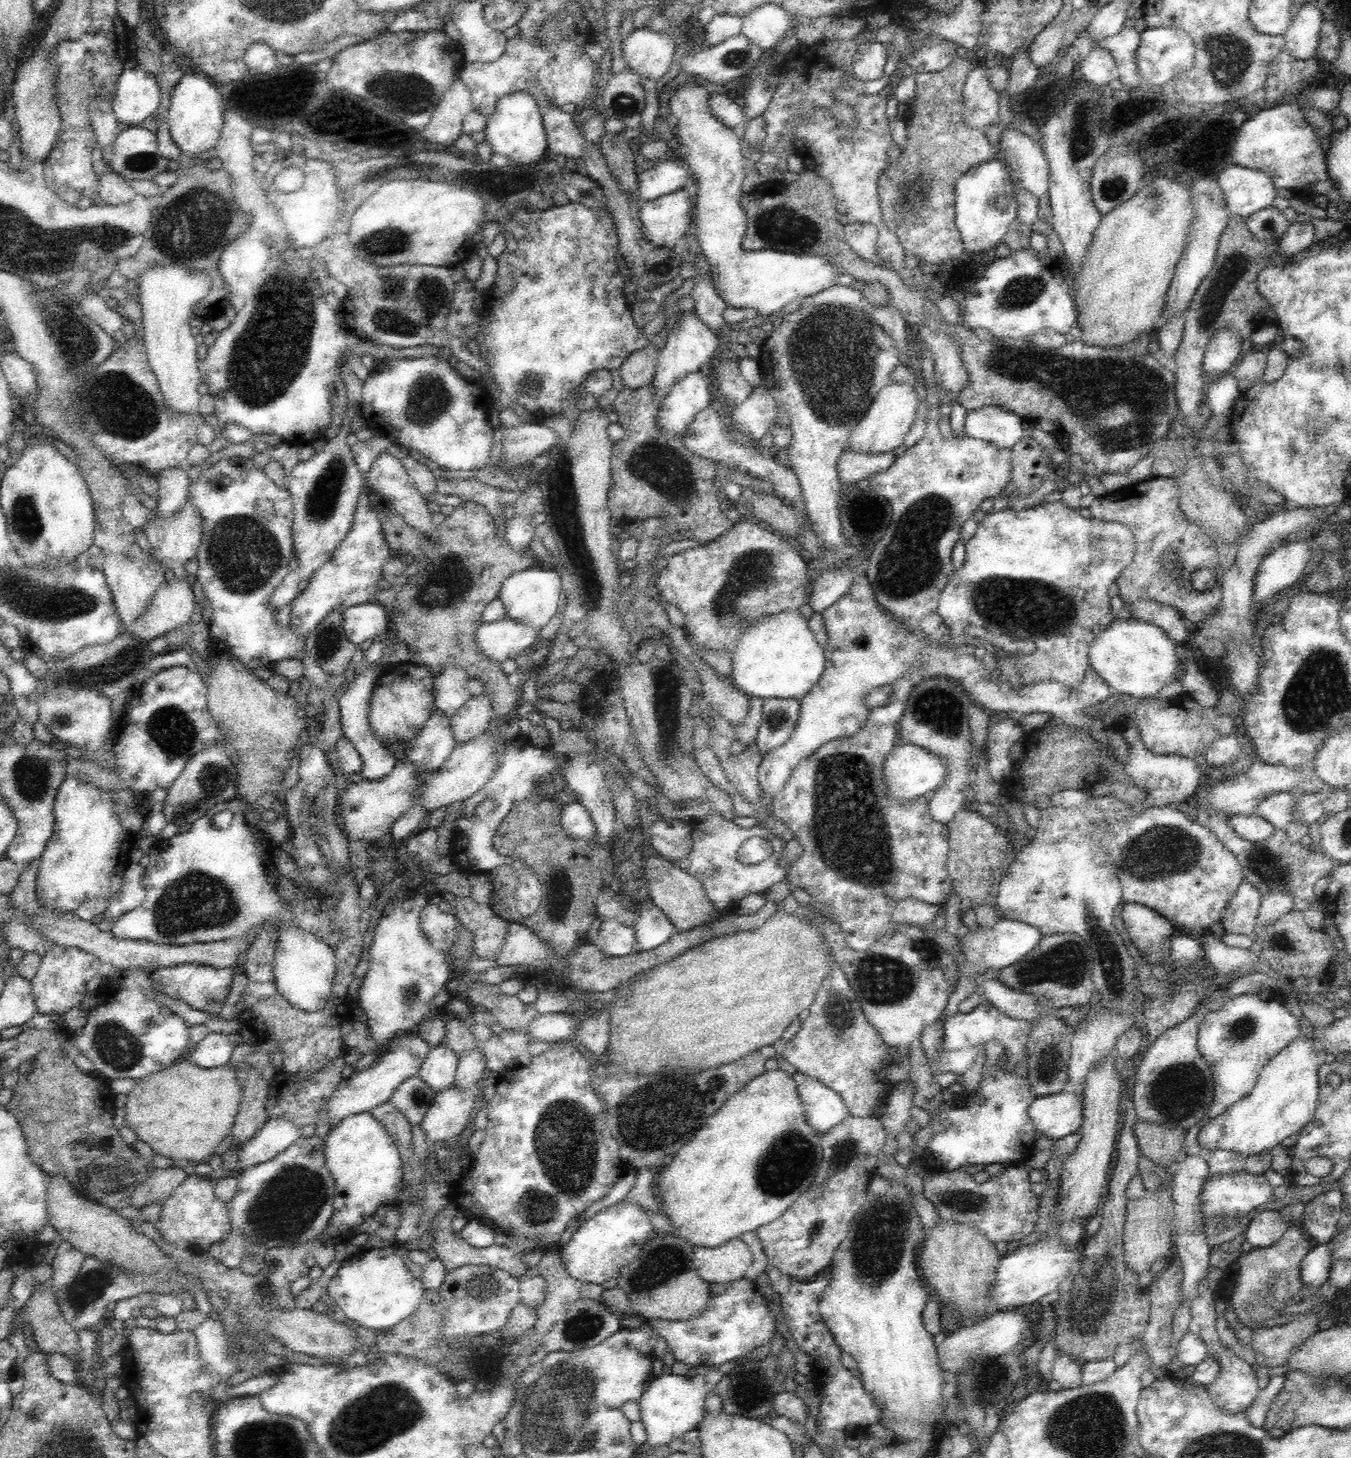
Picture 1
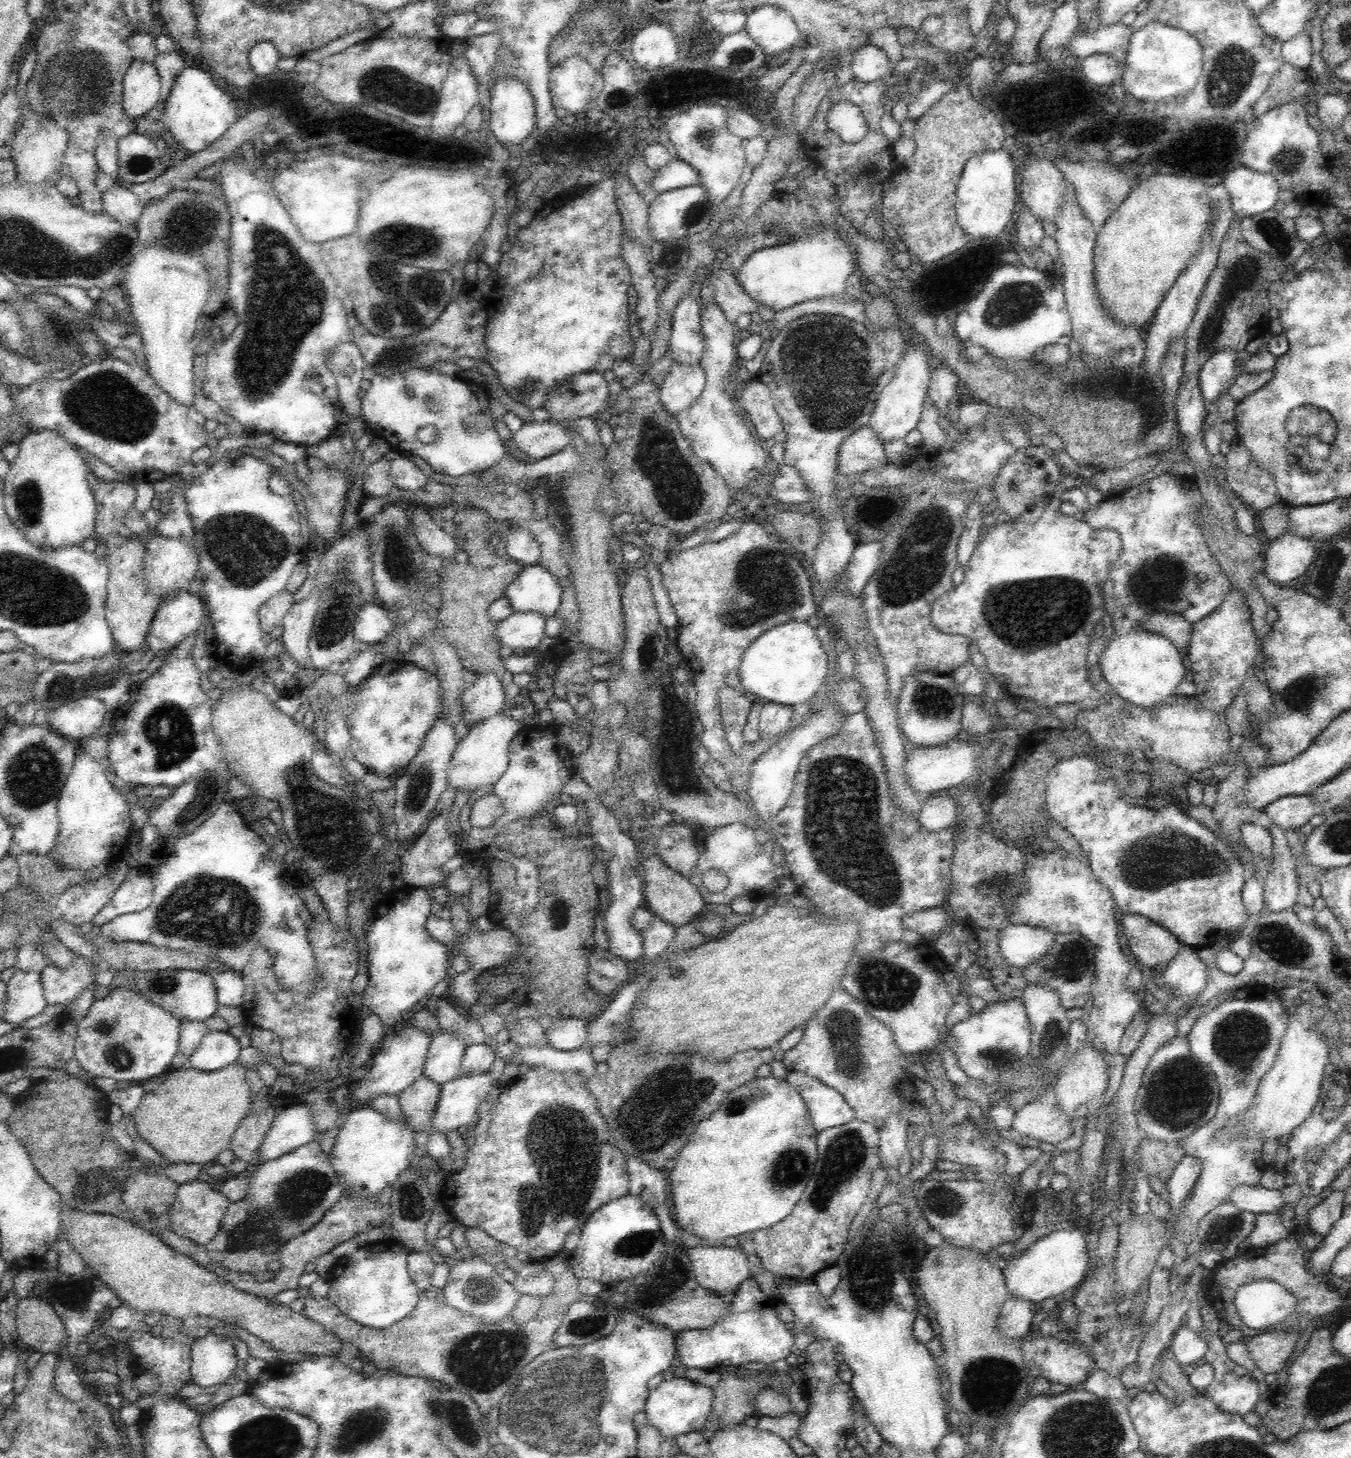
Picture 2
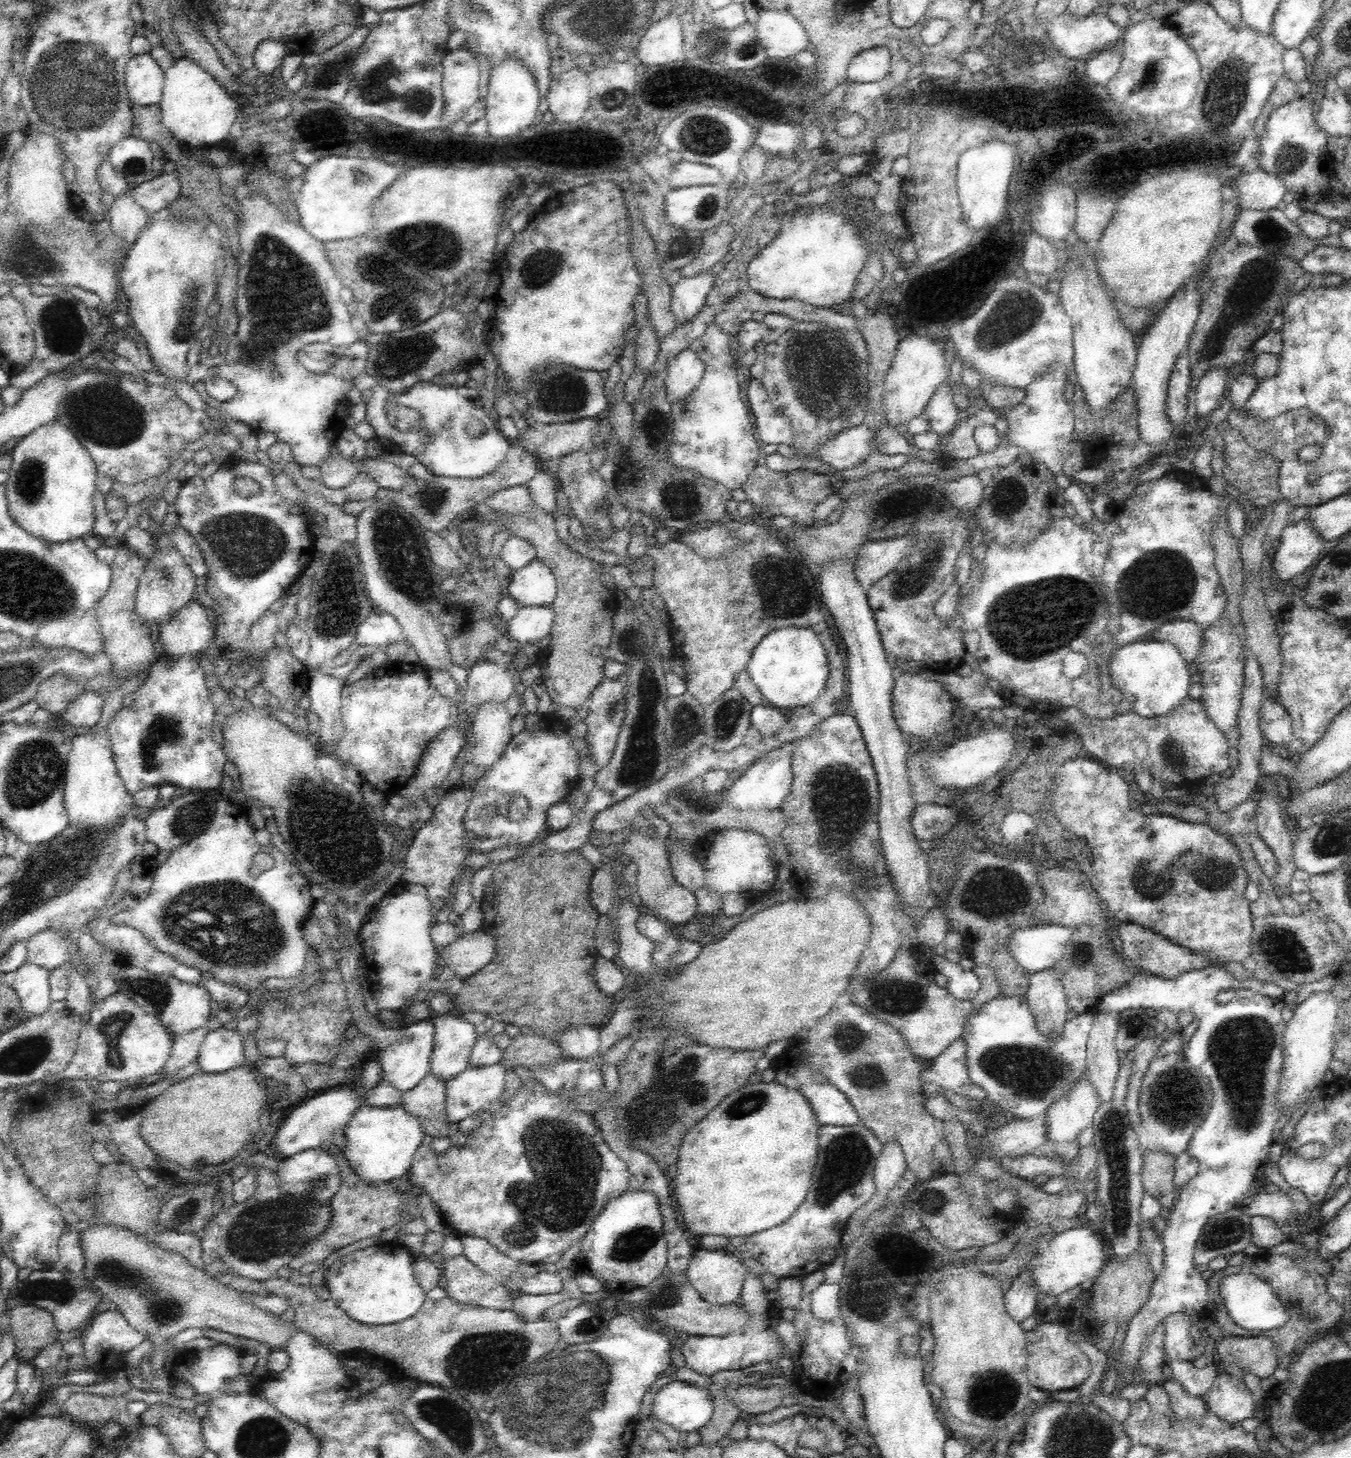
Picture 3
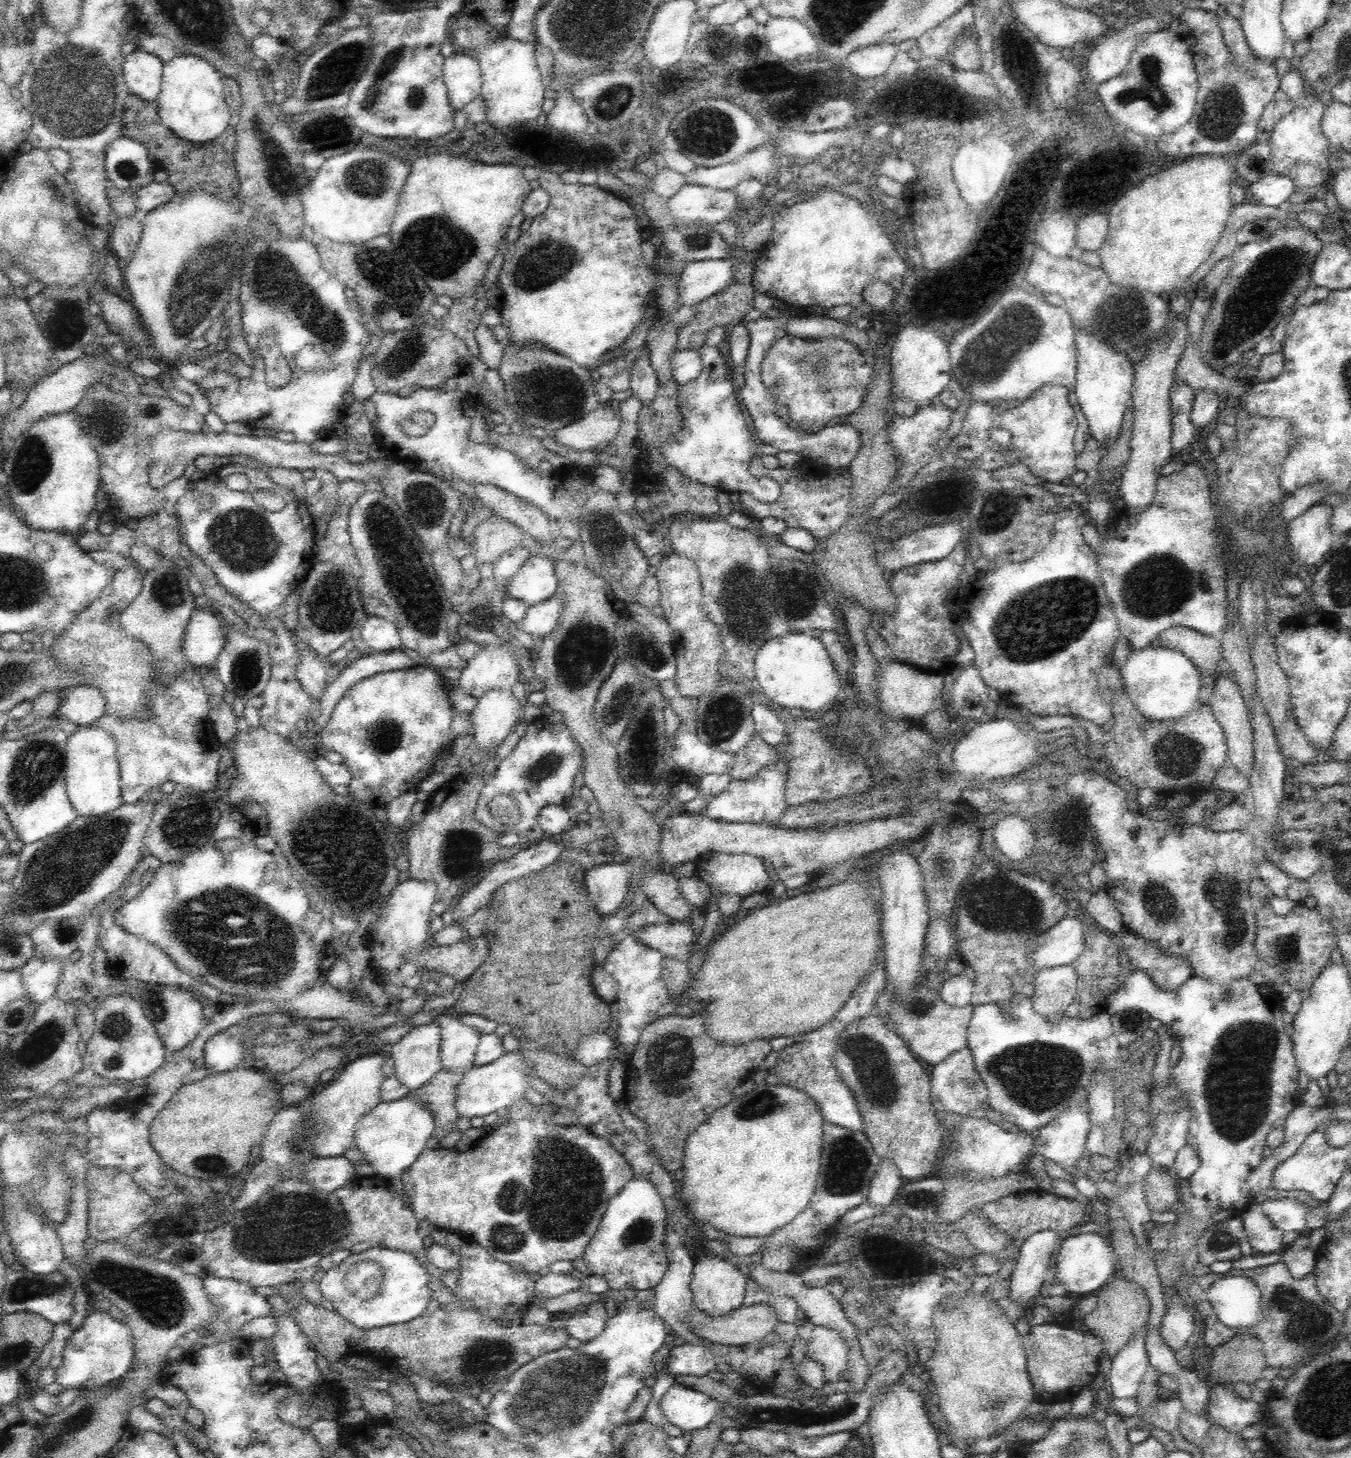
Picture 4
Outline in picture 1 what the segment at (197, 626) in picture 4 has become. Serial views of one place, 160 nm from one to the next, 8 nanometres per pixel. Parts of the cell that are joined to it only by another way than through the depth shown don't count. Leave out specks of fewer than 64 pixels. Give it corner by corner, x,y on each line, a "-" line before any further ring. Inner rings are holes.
178,578
171,582
165,580
160,589
156,590
146,611
129,627
129,631
134,636
144,640
158,638
158,636
162,636
166,632
170,633
170,630
189,622
196,604
192,588
186,580
179,580

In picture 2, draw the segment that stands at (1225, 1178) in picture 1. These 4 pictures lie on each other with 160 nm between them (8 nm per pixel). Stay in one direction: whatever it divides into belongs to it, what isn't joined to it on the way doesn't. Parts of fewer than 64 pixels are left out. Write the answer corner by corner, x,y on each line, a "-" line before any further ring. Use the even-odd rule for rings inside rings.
1259,1184
1236,1186
1228,1195
1228,1202
1239,1210
1255,1215
1277,1213
1279,1209
1286,1206
1280,1190
1262,1187

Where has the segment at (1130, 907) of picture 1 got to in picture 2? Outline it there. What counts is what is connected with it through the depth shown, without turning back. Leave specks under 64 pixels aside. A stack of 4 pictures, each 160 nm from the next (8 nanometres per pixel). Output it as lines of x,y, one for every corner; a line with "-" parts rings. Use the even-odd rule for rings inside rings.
1123,914
1121,924
1137,966
1143,969
1169,963
1180,950
1181,942
1174,934
1143,914

